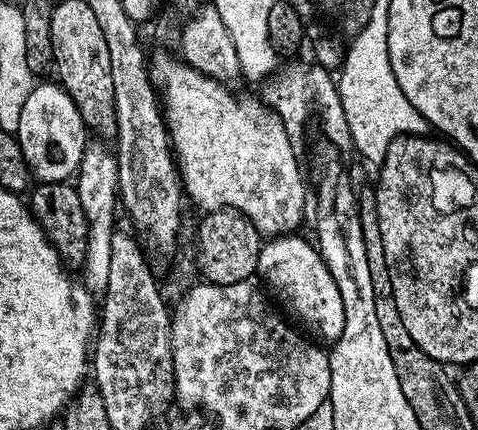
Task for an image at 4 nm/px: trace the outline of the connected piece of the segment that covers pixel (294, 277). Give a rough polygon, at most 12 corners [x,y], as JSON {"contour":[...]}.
{"contour":[[269,237],[256,274],[309,335],[337,342],[342,292],[319,249]]}

